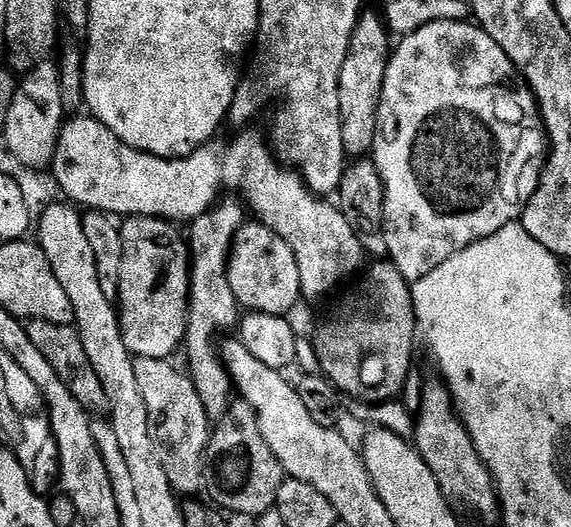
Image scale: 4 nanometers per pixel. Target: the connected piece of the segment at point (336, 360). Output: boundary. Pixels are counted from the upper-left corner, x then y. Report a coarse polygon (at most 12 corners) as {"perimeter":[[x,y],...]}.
{"perimeter":[[373,260],[311,342],[345,398],[397,400],[418,334],[412,285]]}

